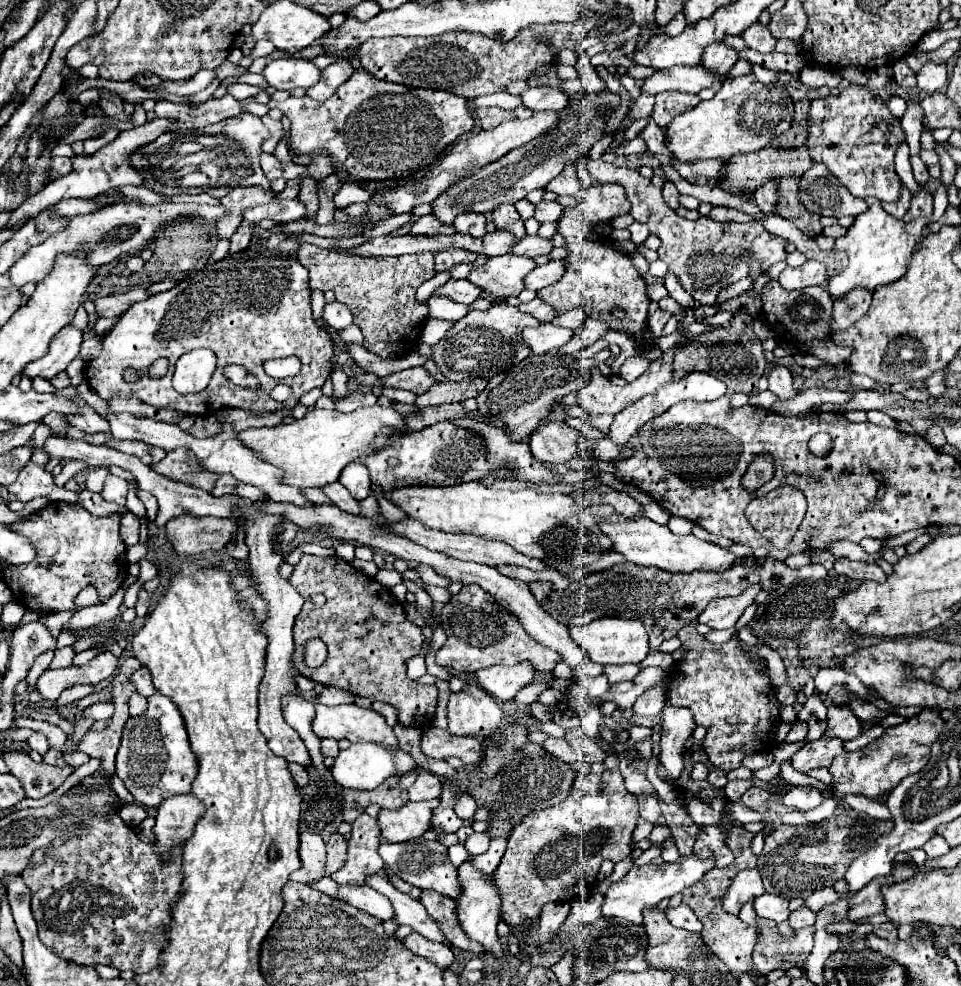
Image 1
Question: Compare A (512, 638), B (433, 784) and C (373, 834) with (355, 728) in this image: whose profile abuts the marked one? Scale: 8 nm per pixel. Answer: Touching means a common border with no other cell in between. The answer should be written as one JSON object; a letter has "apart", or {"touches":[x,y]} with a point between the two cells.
{"A":"apart","B":"apart","C":"apart"}

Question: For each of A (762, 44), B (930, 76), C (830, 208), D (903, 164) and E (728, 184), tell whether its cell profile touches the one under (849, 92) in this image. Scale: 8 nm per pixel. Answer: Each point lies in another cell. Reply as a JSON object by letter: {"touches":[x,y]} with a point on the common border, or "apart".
{"A":"apart","B":"apart","C":{"touches":[838,180]},"D":{"touches":[894,164]},"E":{"touches":[809,153]}}

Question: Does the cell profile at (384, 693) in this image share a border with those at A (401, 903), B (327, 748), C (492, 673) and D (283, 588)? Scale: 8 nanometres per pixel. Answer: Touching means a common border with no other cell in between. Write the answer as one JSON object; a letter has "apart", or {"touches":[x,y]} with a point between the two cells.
{"A":"apart","B":"apart","C":"apart","D":{"touches":[295,617]}}

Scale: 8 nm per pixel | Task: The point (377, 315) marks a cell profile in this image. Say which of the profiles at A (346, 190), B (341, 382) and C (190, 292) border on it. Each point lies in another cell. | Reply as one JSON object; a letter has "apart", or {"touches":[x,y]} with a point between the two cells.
{"A":"apart","B":"apart","C":{"touches":[304,267]}}

